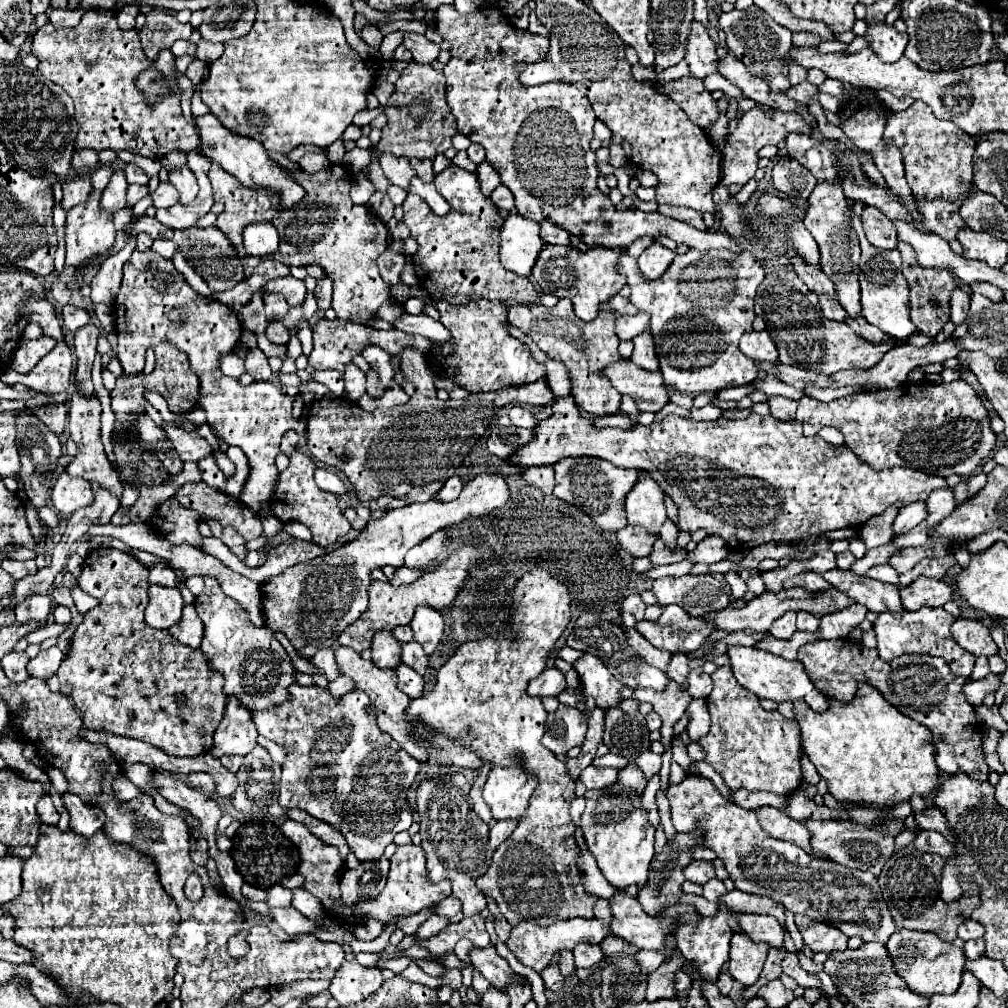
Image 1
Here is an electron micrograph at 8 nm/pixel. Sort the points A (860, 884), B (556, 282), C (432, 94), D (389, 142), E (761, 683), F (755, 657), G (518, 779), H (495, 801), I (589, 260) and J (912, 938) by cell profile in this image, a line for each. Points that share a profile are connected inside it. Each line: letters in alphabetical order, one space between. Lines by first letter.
A
B I
C D
E F
G H
J

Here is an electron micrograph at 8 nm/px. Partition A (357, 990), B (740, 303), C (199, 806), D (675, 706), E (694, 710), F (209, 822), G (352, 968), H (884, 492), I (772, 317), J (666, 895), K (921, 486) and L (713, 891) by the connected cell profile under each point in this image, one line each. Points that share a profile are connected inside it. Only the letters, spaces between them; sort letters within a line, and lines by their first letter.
A G
B
C F
D
E
H K
I
J
L

